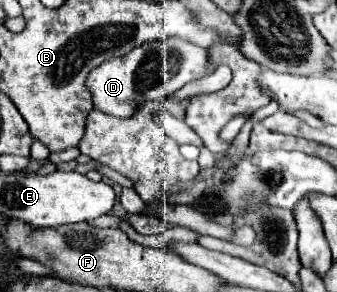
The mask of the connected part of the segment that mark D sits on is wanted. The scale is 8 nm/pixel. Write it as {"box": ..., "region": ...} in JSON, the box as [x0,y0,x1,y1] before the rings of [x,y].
{"box":[86,37,208,119],"region":[[[172,37],[168,41],[146,43],[142,47],[136,47],[124,57],[104,61],[100,67],[90,71],[86,85],[88,85],[88,91],[92,93],[94,109],[112,117],[126,119],[136,113],[140,103],[158,101],[158,99],[174,95],[186,83],[198,79],[206,67],[208,67],[206,49]]]}

